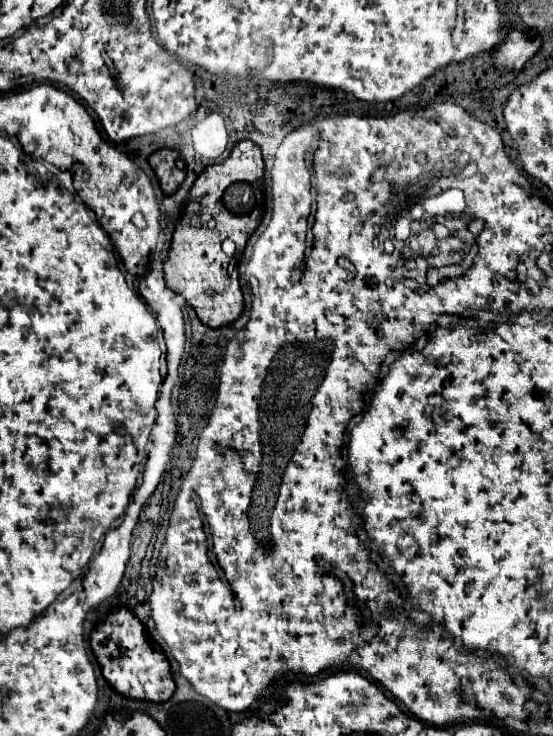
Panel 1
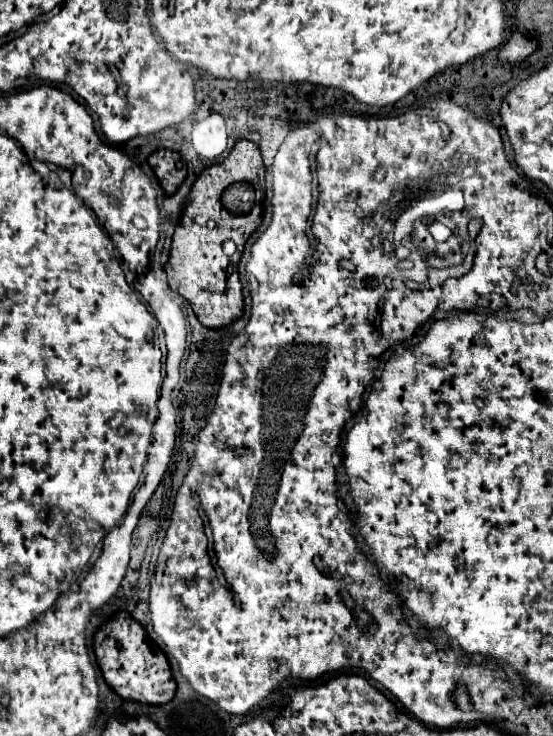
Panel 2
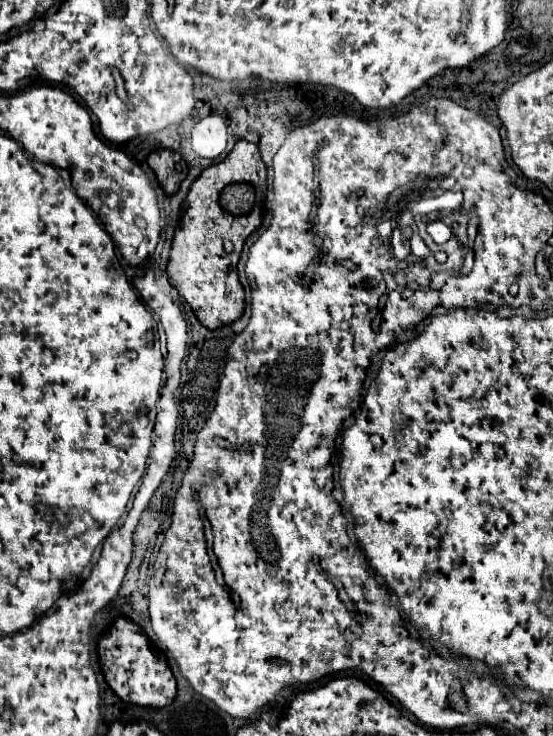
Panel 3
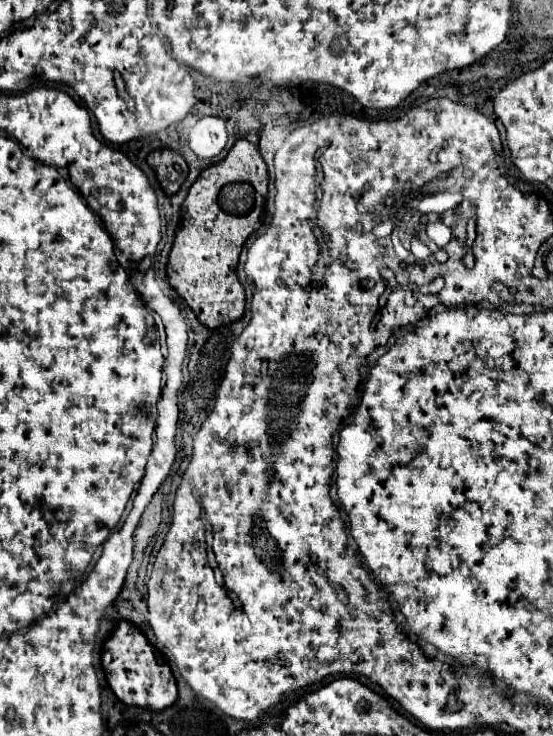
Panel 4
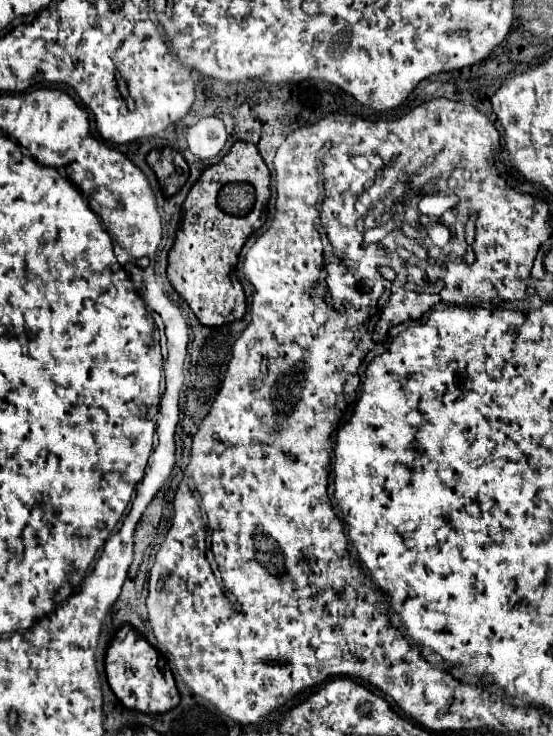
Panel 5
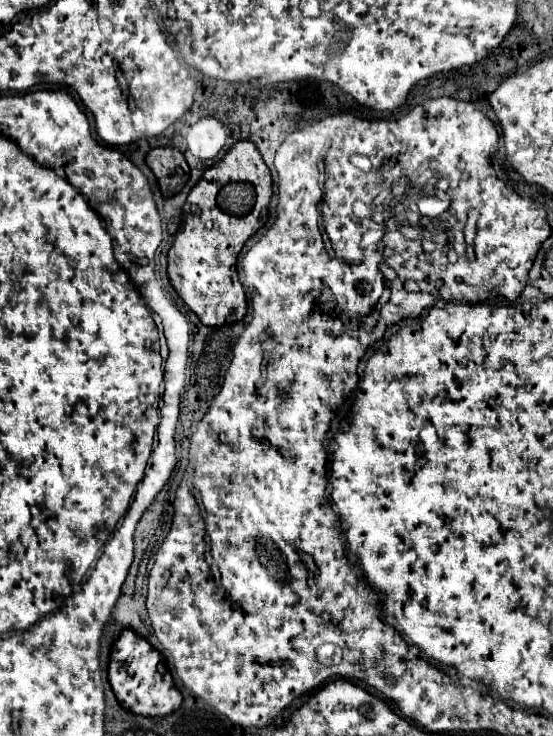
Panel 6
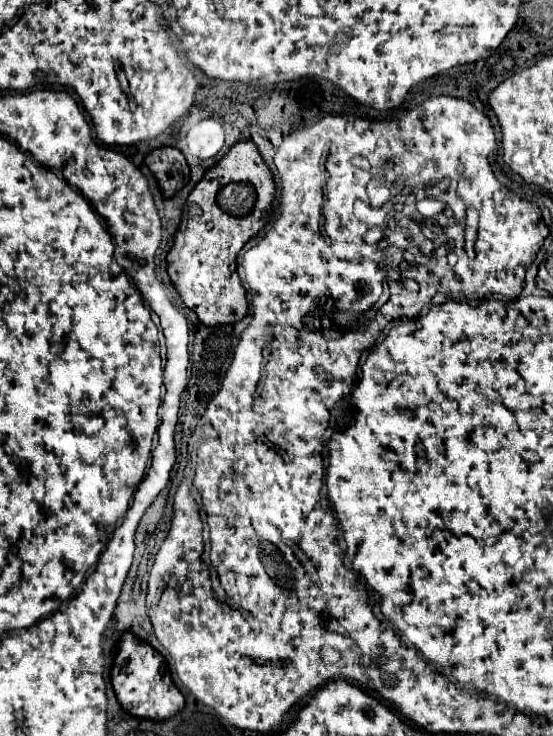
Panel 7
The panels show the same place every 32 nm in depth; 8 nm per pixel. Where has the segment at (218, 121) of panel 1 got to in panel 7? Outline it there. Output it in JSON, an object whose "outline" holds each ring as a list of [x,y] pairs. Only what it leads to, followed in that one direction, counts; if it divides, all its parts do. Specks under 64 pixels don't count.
{"outline":[[[206,118],[206,120],[200,120],[198,124],[194,124],[188,130],[186,140],[188,140],[190,154],[206,160],[206,158],[216,156],[216,152],[222,148],[224,130],[222,130],[220,122],[212,120],[212,118]]]}

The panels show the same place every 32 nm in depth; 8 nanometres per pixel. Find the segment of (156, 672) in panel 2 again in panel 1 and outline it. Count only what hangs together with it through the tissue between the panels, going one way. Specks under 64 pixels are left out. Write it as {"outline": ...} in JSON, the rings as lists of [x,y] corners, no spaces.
{"outline":[[[118,608],[100,622],[92,632],[90,644],[106,682],[118,694],[146,702],[166,702],[172,698],[176,684],[170,674],[170,662],[162,648],[148,636],[144,624],[128,608]]]}

